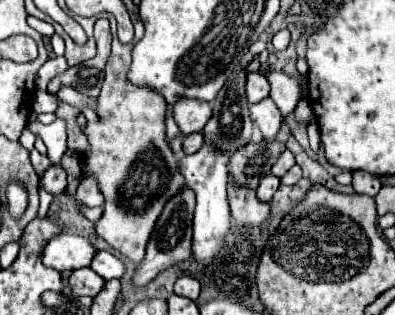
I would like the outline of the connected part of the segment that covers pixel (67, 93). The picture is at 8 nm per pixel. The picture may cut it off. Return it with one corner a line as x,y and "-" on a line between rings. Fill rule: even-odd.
66,85
60,87
60,91
58,91
58,99
64,101
64,103
68,103
68,105
74,105
74,107
78,107
78,109
84,109
86,105
90,105
92,109
96,107
96,99
90,99
90,97
82,95
82,93
78,93
76,89
66,87

